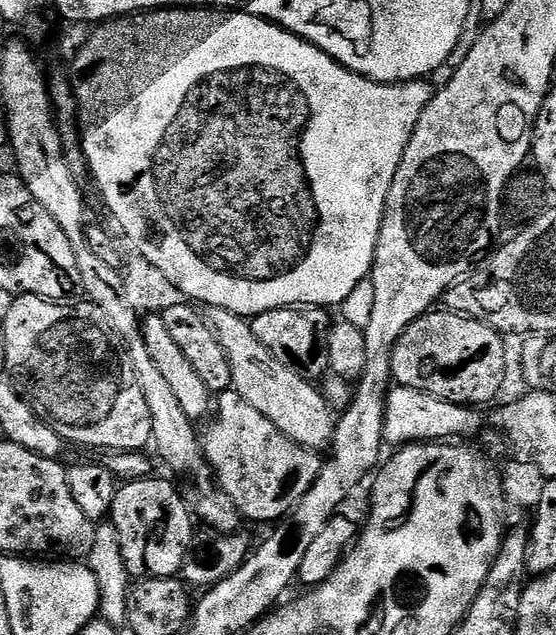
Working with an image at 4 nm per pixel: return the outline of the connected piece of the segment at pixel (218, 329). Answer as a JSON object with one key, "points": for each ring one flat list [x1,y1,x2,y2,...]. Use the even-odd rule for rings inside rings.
{"points":[[209,308,206,313,208,324,216,332,218,343,222,343,222,351,226,351,226,359,230,359,230,373,232,375,232,389,250,407,262,411,278,431,282,431,291,441,297,441,313,451,324,451,332,444,332,437,336,434,337,418,334,410,324,398,323,392,316,389,311,380,304,378,298,371,286,367,254,335,251,324,245,318,239,317,225,309]]}

